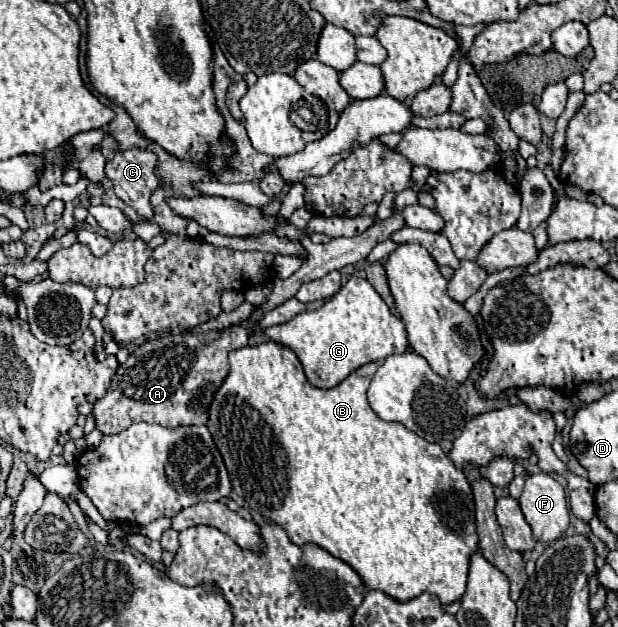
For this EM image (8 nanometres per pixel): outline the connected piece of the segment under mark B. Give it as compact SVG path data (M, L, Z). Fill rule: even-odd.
M262 341L256 345L234 349L228 355L228 361L230 361L230 373L226 375L220 389L214 393L214 399L208 409L206 427L224 459L234 493L238 493L252 511L260 511L264 519L270 519L282 525L292 543L296 545L304 545L308 541L316 543L328 553L332 553L334 557L340 557L342 561L352 565L352 569L360 573L368 589L384 589L384 593L392 593L392 597L400 597L400 601L408 601L408 597L418 597L420 593L426 593L426 591L432 595L438 595L440 601L444 601L444 605L460 599L466 591L470 553L478 549L474 497L472 497L470 483L466 475L460 469L456 469L452 461L448 461L448 455L436 443L428 443L426 439L418 437L414 431L406 429L402 423L384 421L372 411L372 407L366 401L366 389L370 387L370 379L374 377L378 363L362 365L360 369L350 373L340 385L332 389L318 389L310 385L310 381L306 379L302 363L298 361L296 353L276 341Z

